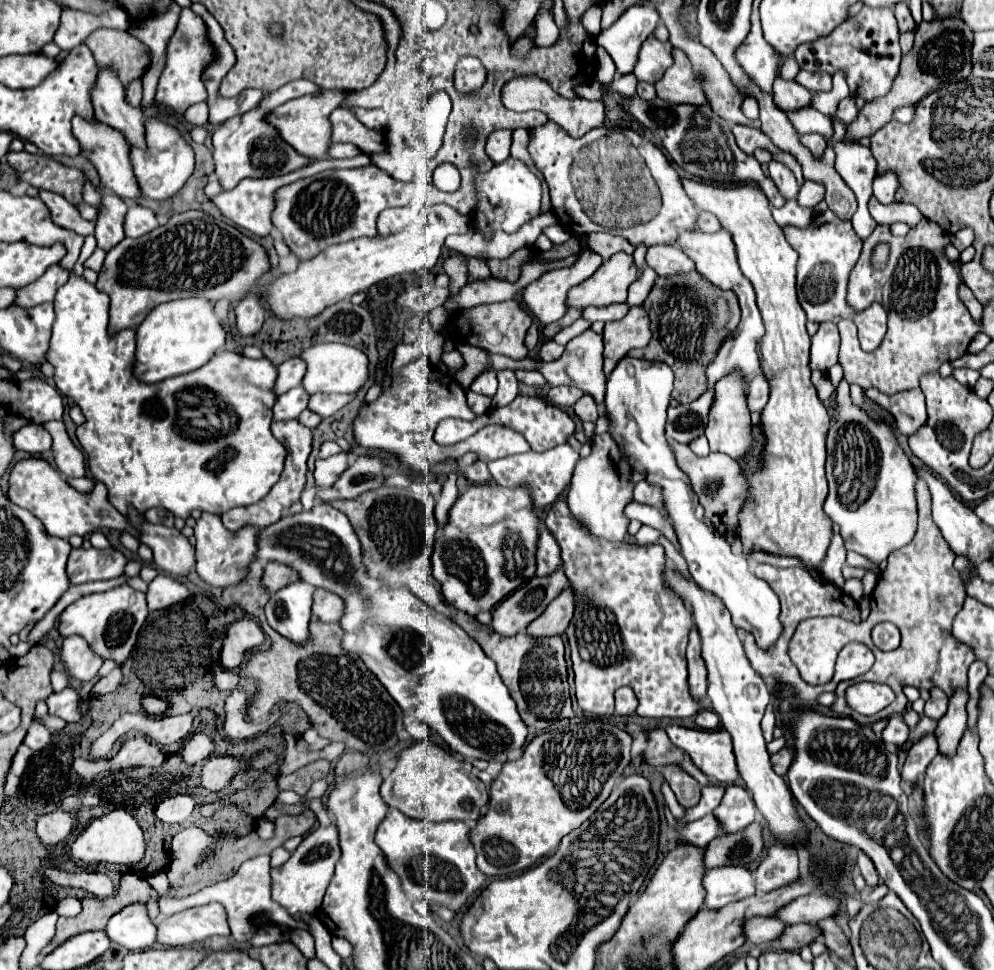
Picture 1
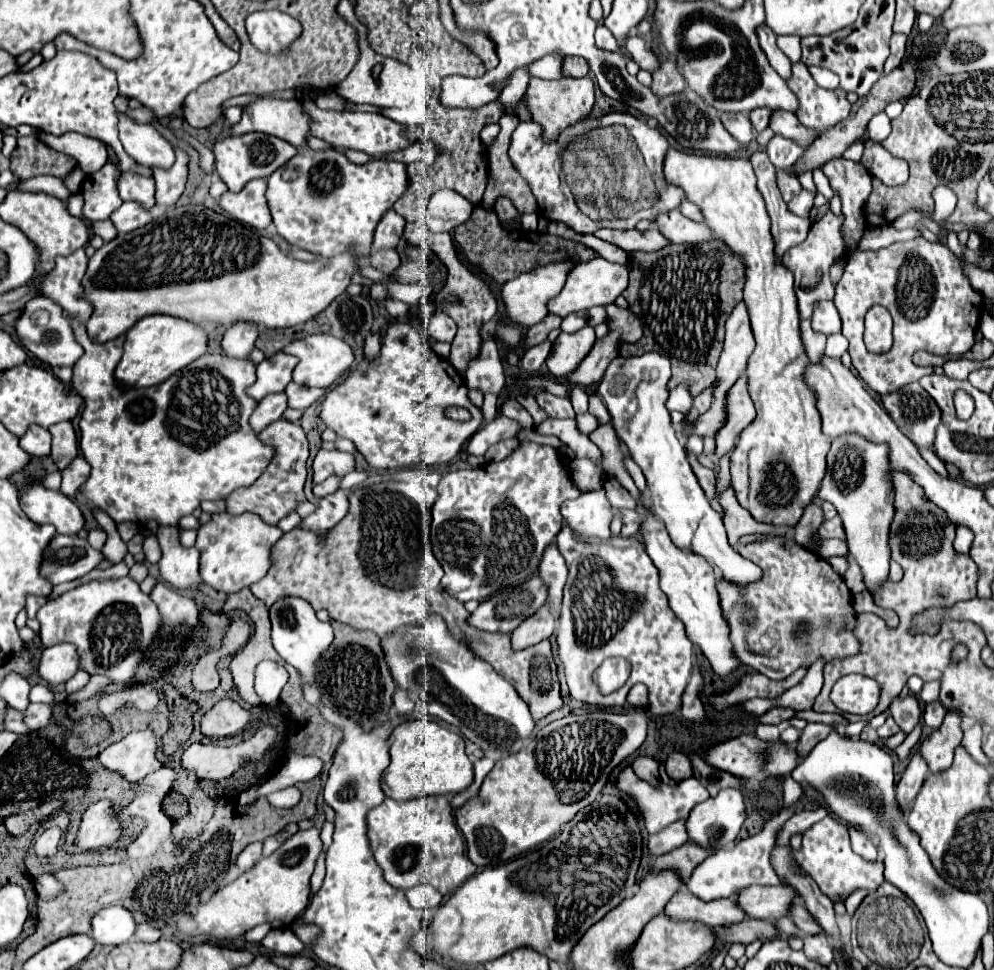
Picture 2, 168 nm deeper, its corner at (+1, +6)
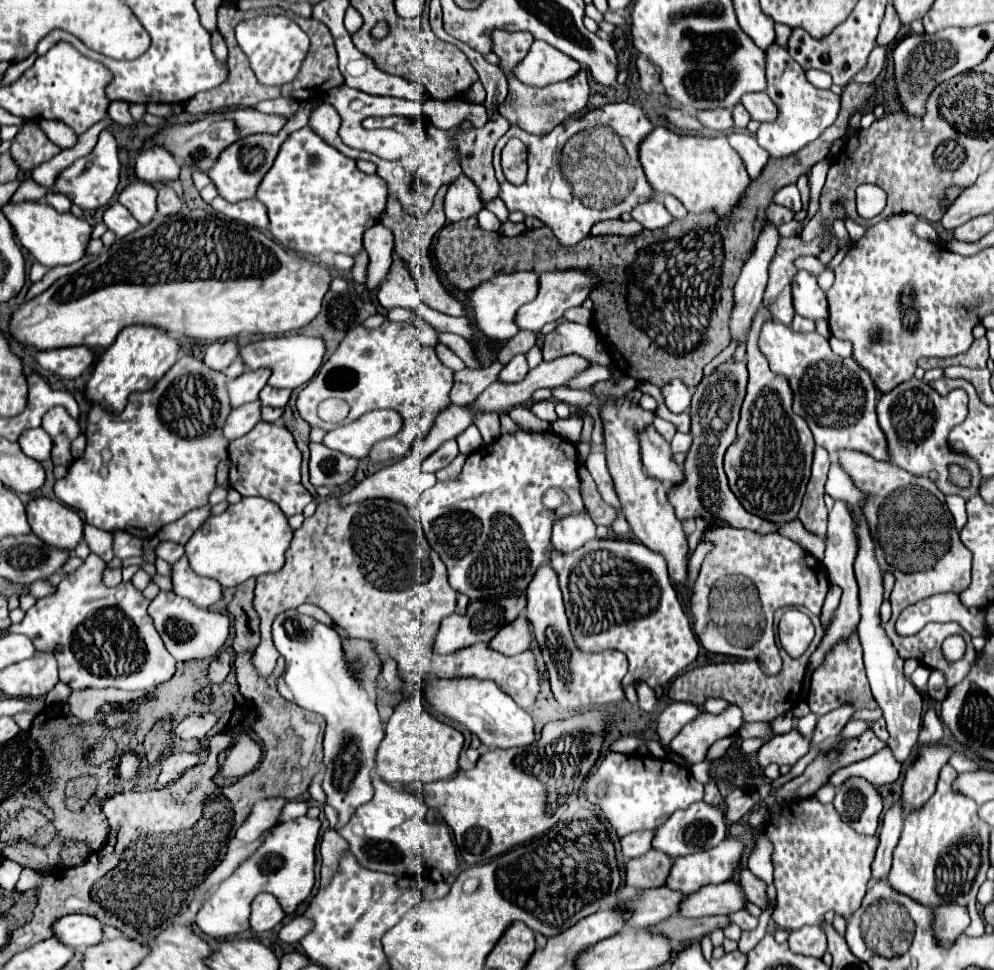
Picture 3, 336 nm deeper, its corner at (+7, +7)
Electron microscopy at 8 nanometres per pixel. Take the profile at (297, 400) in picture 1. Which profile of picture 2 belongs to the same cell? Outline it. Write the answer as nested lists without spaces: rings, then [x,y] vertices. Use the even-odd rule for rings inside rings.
[[[283,392],[269,394],[269,396],[265,396],[263,400],[257,402],[257,408],[251,414],[249,424],[253,426],[255,432],[261,432],[265,426],[269,426],[271,422],[279,420],[283,416],[285,408],[287,408],[287,398],[285,398]]]

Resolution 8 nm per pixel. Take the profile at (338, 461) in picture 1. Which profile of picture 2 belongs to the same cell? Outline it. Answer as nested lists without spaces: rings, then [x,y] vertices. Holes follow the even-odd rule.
[[[321,448],[313,460],[313,482],[321,484],[329,476],[345,476],[353,468],[355,468],[355,458],[351,454]]]

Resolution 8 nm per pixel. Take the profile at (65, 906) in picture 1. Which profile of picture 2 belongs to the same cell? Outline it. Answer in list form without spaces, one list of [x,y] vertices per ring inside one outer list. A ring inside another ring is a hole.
[[[41,874],[41,876],[33,878],[33,886],[35,886],[37,894],[41,894],[41,898],[49,898],[59,892],[59,884],[55,882],[55,878],[51,874]]]

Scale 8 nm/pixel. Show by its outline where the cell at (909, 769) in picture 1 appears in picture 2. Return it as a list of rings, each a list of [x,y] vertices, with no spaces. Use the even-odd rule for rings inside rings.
[[[913,750],[909,766],[907,766],[905,774],[901,776],[901,782],[897,784],[897,802],[899,802],[903,814],[909,812],[909,806],[915,800],[915,796],[919,794],[927,774],[929,774],[929,768],[927,768],[925,760],[921,758],[919,750]]]

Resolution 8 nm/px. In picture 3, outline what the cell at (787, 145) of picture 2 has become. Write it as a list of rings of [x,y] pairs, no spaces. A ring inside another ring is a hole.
[[[771,45],[767,49],[767,95],[773,99],[773,103],[779,109],[779,117],[773,123],[763,123],[757,131],[757,143],[773,157],[787,157],[807,143],[815,141],[829,125],[835,123],[839,109],[841,109],[841,97],[833,91],[821,91],[815,89],[807,77],[801,65],[791,59],[787,49],[779,49],[779,45]]]

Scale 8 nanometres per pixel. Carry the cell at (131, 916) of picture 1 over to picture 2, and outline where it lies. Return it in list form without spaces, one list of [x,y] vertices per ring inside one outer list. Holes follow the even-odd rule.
[[[109,906],[93,916],[89,936],[93,936],[93,940],[103,946],[119,946],[129,942],[135,928],[133,914],[127,908]]]

